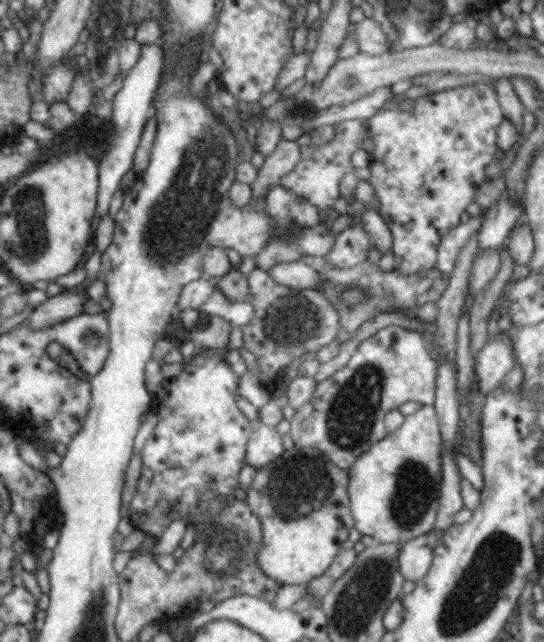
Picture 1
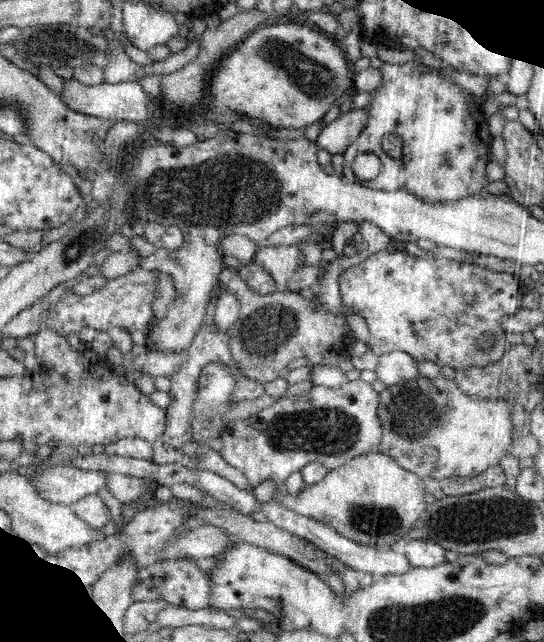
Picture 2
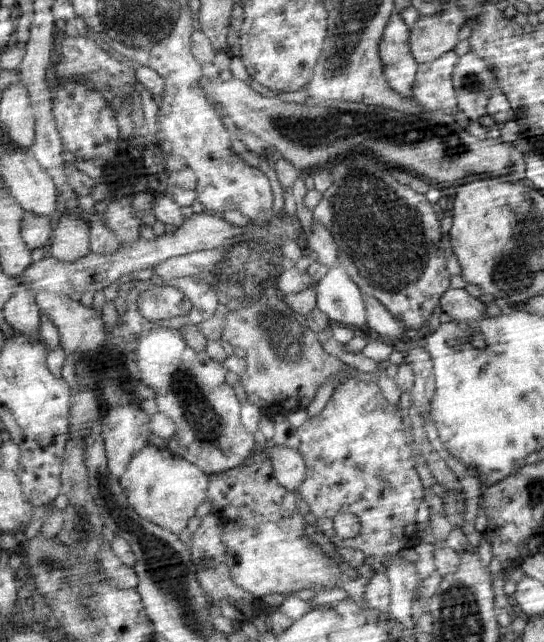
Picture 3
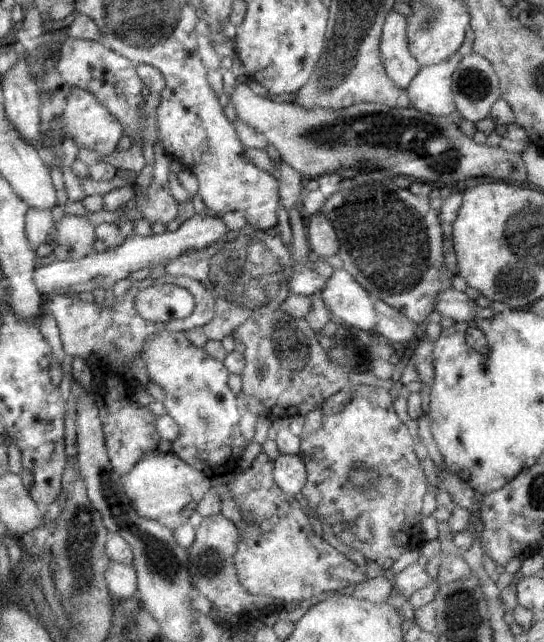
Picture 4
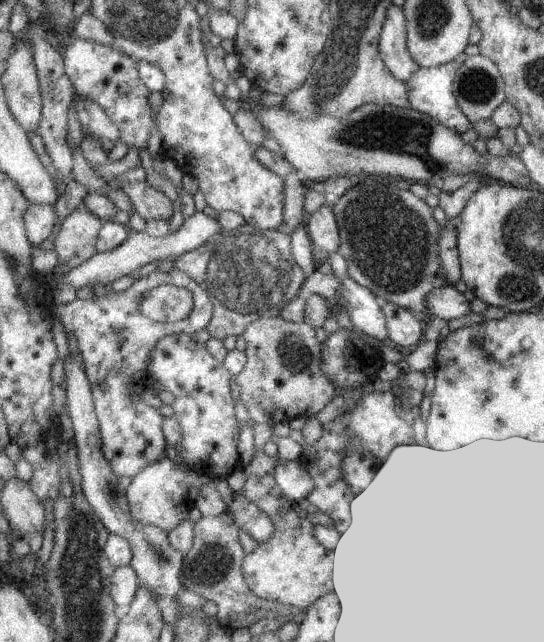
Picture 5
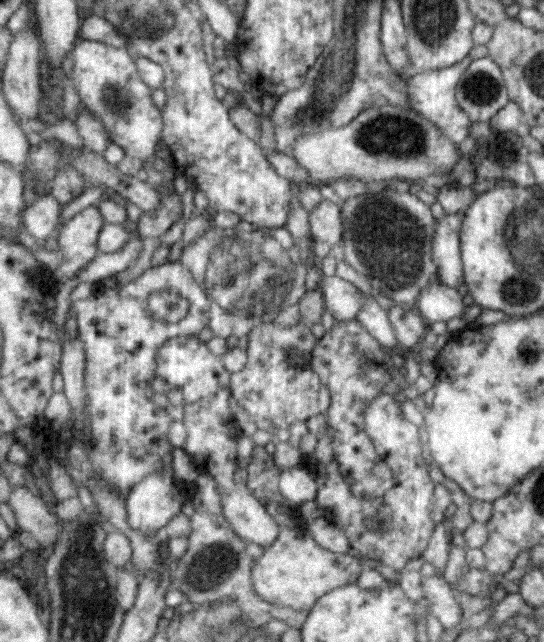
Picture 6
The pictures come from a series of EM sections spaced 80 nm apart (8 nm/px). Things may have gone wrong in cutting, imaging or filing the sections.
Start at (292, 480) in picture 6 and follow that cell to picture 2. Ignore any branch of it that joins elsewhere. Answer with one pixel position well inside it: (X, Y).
(392, 369)

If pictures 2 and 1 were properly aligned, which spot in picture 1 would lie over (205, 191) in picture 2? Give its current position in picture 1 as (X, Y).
(182, 205)

